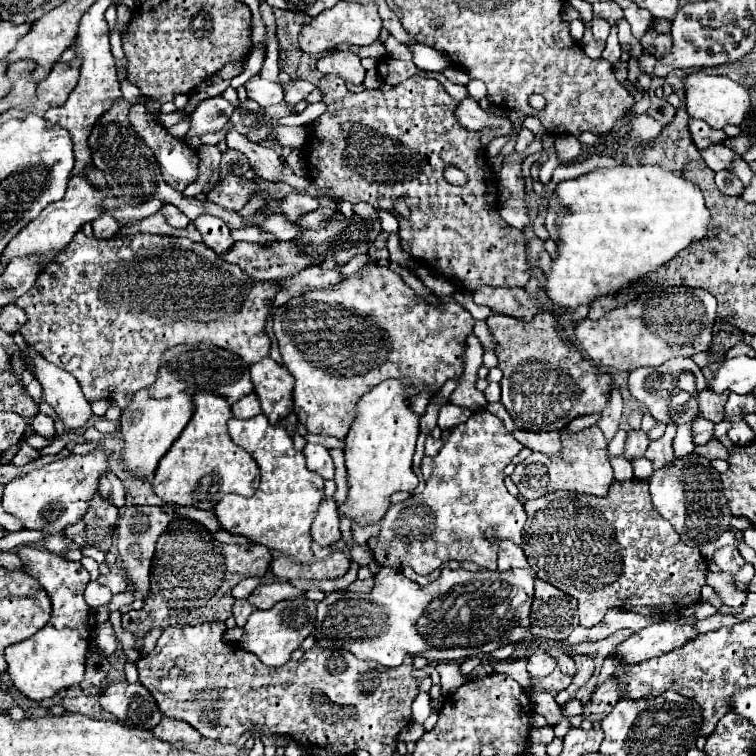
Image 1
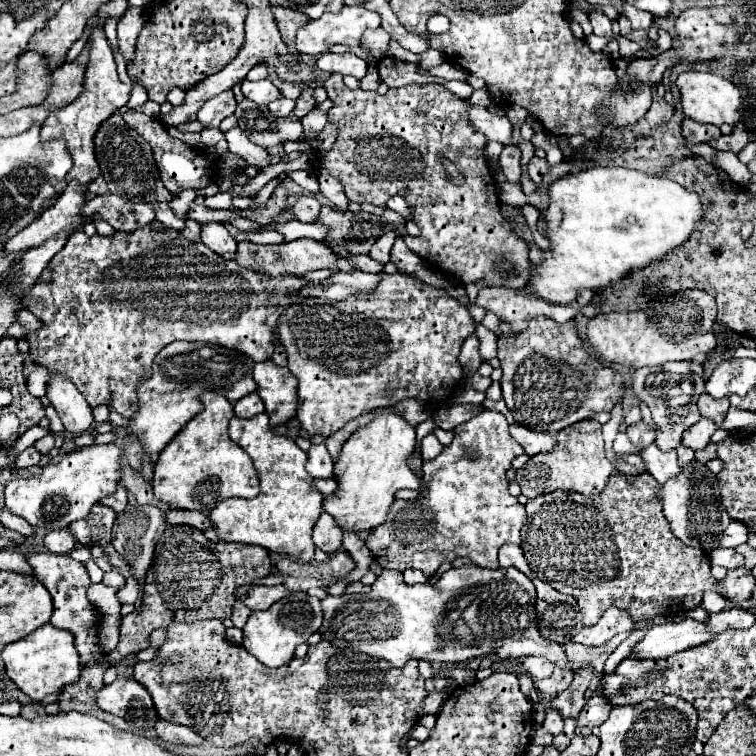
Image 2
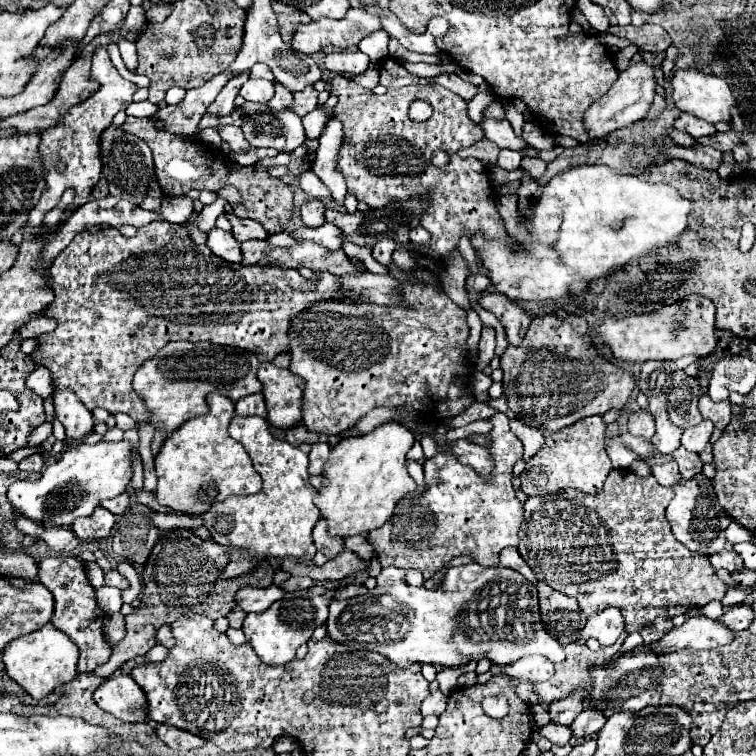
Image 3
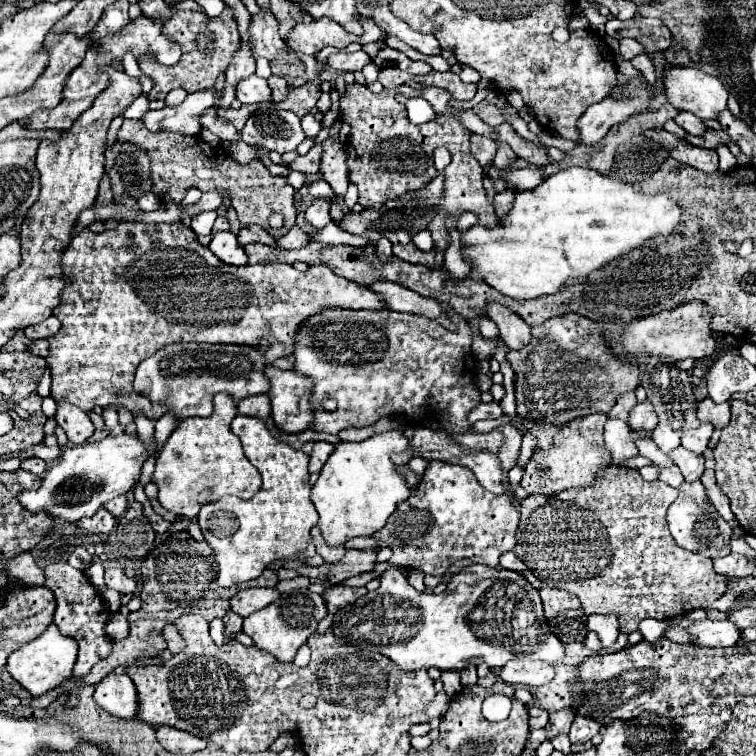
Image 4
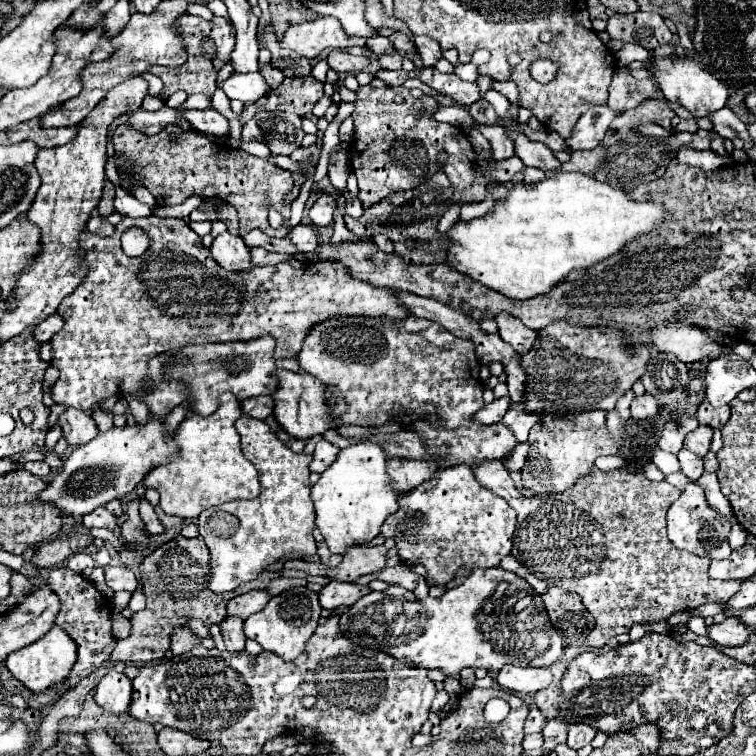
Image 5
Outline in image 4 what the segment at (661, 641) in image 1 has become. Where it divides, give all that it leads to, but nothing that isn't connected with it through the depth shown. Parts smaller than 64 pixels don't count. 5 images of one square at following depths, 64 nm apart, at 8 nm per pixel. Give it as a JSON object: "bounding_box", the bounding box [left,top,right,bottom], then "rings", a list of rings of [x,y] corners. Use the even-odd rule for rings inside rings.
{"bounding_box":[690,620,742,646],"rings":[[[698,620],[690,628],[690,634],[696,636],[696,644],[700,646],[734,646],[740,640],[742,630],[736,628],[730,620],[714,622],[714,620]]]}

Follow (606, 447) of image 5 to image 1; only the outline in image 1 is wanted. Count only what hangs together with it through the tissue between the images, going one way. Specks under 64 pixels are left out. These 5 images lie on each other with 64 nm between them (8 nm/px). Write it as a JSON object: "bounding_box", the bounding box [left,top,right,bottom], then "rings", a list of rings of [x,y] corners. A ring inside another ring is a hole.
{"bounding_box":[512,426,614,498],"rings":[[[598,426],[584,428],[580,432],[560,432],[562,450],[558,456],[532,454],[512,472],[512,480],[524,498],[540,498],[554,490],[570,490],[590,496],[606,496],[614,482],[614,472],[606,456],[606,440]]]}

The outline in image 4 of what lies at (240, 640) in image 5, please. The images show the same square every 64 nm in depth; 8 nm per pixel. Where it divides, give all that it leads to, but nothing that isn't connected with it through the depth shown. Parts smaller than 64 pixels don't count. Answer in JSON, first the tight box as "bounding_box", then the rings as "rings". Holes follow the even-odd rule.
{"bounding_box":[222,612,242,642],"rings":[[[226,612],[222,622],[224,622],[224,640],[232,642],[234,636],[242,632],[242,618],[236,612]]]}

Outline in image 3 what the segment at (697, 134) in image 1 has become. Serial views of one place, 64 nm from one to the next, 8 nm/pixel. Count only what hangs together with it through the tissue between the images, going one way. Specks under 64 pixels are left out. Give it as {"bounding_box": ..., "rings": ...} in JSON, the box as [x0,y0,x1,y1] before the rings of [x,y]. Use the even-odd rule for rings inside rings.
{"bounding_box":[674,112,714,138],"rings":[[[682,112],[682,114],[676,118],[674,128],[688,132],[692,138],[702,138],[702,136],[714,134],[714,126],[712,126],[712,124],[700,120],[700,118],[696,118],[694,114],[688,114],[688,112]]]}

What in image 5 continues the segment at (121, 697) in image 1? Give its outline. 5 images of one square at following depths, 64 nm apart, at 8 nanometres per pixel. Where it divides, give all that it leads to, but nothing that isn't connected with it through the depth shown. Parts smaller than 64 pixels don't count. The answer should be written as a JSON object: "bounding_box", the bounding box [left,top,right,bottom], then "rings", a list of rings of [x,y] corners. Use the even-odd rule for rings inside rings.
{"bounding_box":[94,668,132,714],"rings":[[[114,668],[108,670],[94,688],[96,704],[116,714],[126,712],[126,708],[130,706],[130,696],[132,696],[130,680],[122,672],[116,672]]]}

